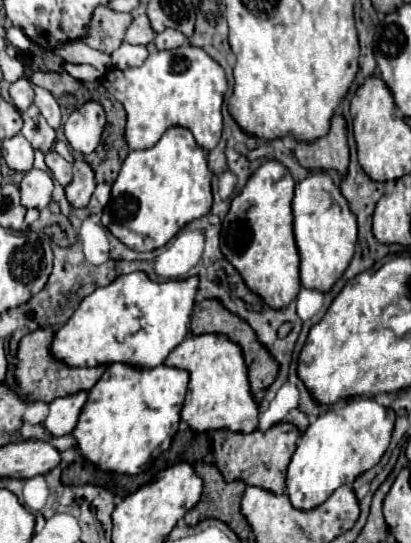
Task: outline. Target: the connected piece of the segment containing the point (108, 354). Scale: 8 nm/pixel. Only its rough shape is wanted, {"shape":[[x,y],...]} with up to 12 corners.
{"shape":[[120,275],[80,303],[52,353],[156,367],[190,335],[198,275]]}

